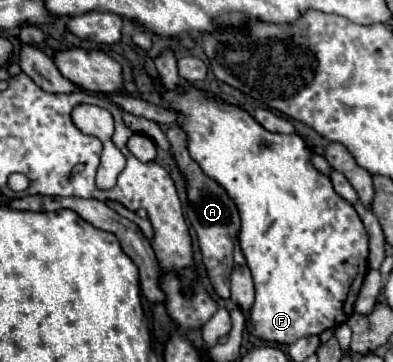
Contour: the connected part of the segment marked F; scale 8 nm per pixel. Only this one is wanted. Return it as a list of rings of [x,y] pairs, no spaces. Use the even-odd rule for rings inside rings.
[[[185,88],[183,94],[165,90],[167,106],[185,110],[185,126],[191,158],[203,172],[225,186],[241,214],[239,244],[255,280],[255,336],[265,342],[293,344],[301,336],[319,336],[327,328],[345,324],[361,284],[369,272],[367,230],[355,212],[331,186],[329,178],[311,164],[311,150],[297,134],[269,134],[245,110],[209,98],[205,92]]]

